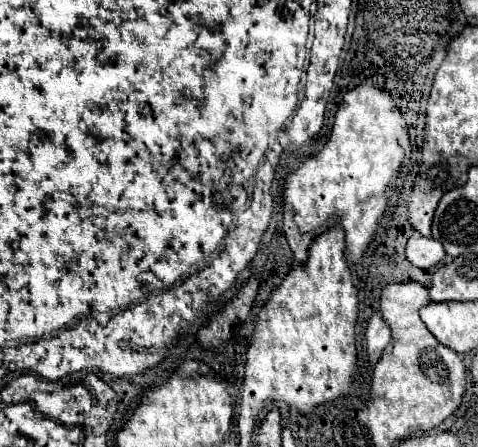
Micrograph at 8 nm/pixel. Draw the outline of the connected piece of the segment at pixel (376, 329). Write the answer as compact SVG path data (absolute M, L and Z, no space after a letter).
M375 312L367 324L367 332L365 332L365 342L367 342L367 356L369 356L369 364L375 366L377 360L381 358L381 352L385 350L385 346L391 342L391 330L389 326L383 322L381 314Z

